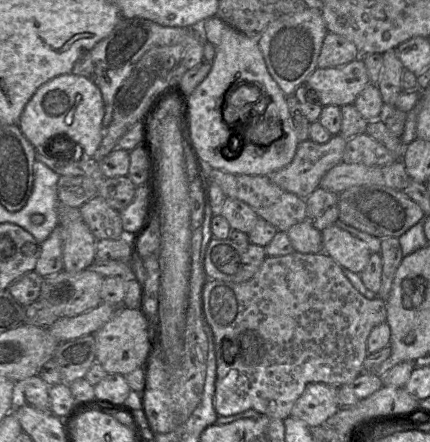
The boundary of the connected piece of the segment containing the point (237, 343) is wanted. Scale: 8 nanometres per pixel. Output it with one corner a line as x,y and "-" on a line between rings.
293,252
288,255
266,257
259,270
248,281
234,283
208,279
202,287
201,303
204,321
209,325
214,338
216,357
216,383
213,406
218,416
227,417
253,409
271,418
285,420
309,383
324,383
340,387
353,382
363,373
367,355
367,339
372,329
386,321
386,301
380,297
369,300
364,297
343,273
342,267
327,253
318,254

